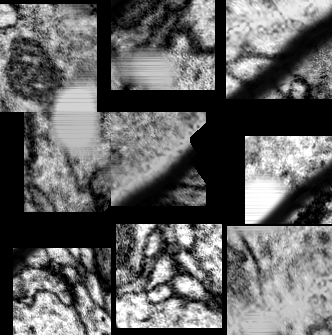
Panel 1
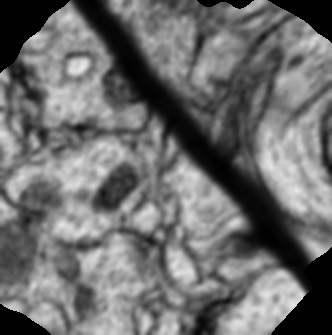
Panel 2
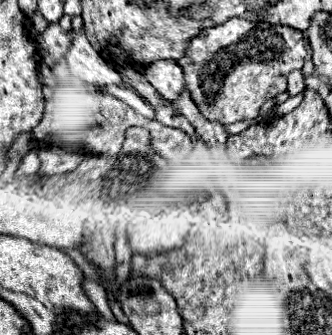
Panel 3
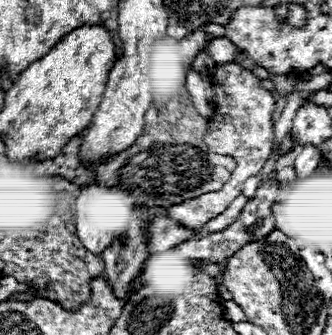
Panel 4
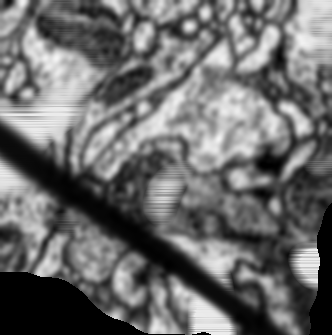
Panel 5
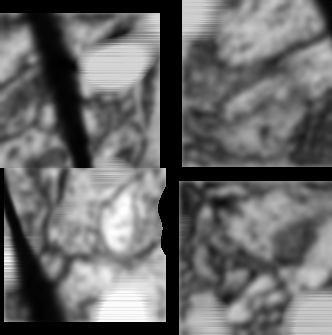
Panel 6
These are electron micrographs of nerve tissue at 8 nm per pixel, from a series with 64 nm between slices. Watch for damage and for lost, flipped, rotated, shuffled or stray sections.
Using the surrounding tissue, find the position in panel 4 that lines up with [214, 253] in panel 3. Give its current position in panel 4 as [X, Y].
[70, 262]

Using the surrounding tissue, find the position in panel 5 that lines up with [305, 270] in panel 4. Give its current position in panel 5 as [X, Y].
[104, 17]

